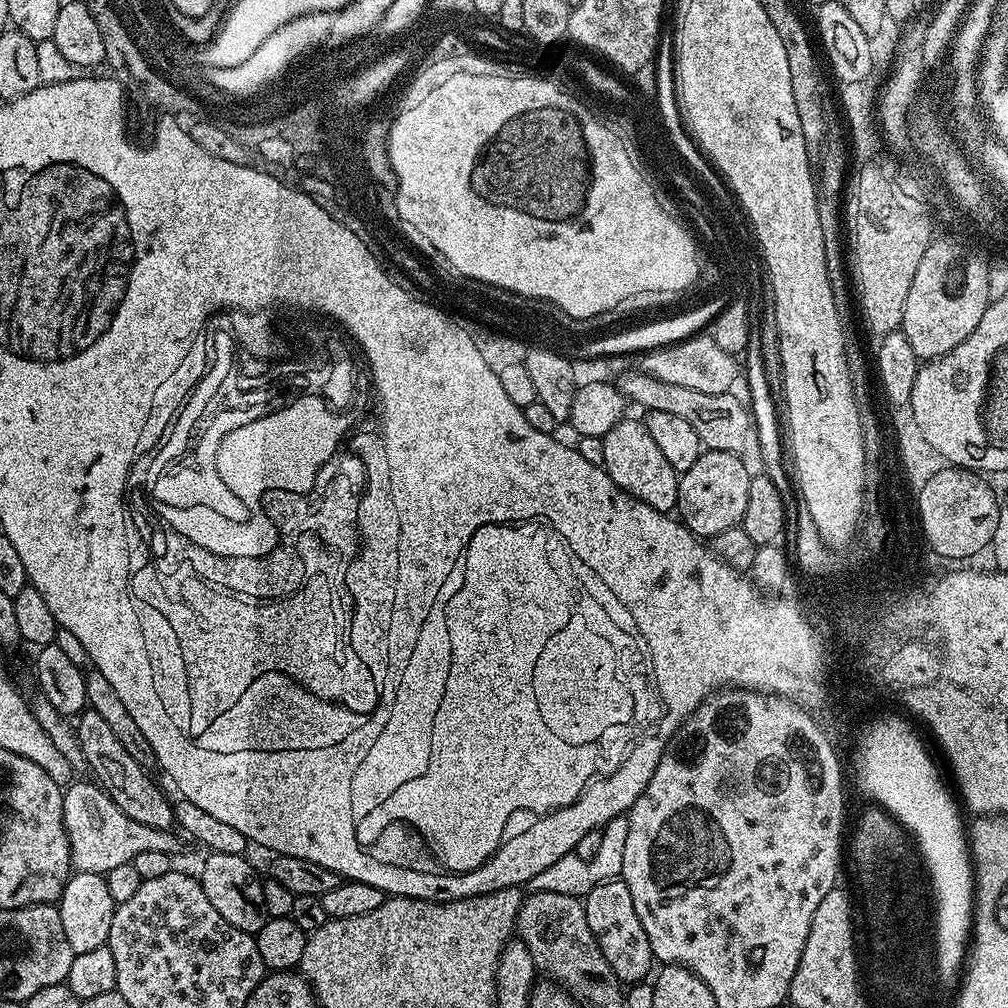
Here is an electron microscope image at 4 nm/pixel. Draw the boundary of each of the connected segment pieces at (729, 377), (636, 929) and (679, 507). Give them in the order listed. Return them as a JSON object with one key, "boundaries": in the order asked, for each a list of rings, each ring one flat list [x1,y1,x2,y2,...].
{"boundaries":[[[710,334,692,335,677,344,645,351,639,360,639,371,650,374,654,378,662,378,662,382,671,382,673,386,687,386,689,390,702,390,702,394,732,392,734,388,732,383,735,382,736,375,739,377,742,372,737,357,726,354,726,350,722,350,722,346,718,346,718,342,714,342]],[[623,879,604,880,596,884,583,897,583,901,586,922,590,922,590,930,602,954,606,954,606,962,610,962,610,970,617,980,624,986,641,983,647,977,644,975,653,971,654,957,650,950,650,938,646,938,646,930,642,930,642,922,638,922,634,898,630,898,630,890]],[[704,450,690,470,679,473,675,511,680,523,697,538,711,538,722,534,722,530,743,525,752,476,740,459,734,452]]]}

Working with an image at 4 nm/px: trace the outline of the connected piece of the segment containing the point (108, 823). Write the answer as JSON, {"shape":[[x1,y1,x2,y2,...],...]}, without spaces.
{"shape":[[84,778,73,779,72,783,63,789,62,798,64,829,75,871,103,874,114,870,114,866,130,864,145,850,175,853,175,831,154,830,152,826,142,826,142,822,134,822,134,818,126,818,126,814,118,810,118,806,104,793,103,788,82,779]]}

